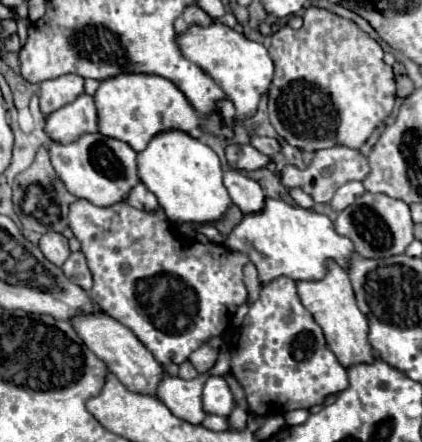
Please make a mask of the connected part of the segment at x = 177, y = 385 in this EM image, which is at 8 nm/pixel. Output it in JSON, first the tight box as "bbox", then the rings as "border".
{"bbox":[158,375,208,425],"border":[[[200,375],[192,381],[184,381],[180,377],[166,377],[158,385],[158,399],[180,419],[202,425],[208,417],[206,411],[202,411],[202,383],[208,375]]]}

